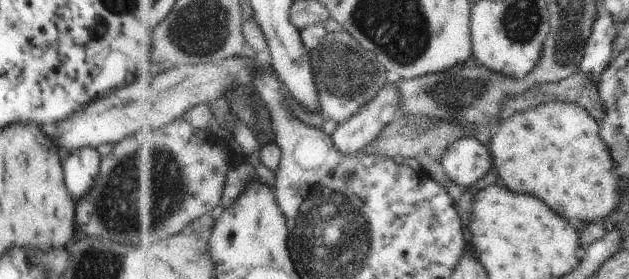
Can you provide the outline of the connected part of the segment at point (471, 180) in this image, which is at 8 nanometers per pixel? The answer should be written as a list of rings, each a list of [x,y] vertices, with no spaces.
[[[467,136],[447,149],[443,164],[452,180],[464,189],[475,186],[491,172],[495,166],[491,158],[493,152],[486,144],[477,137]]]

